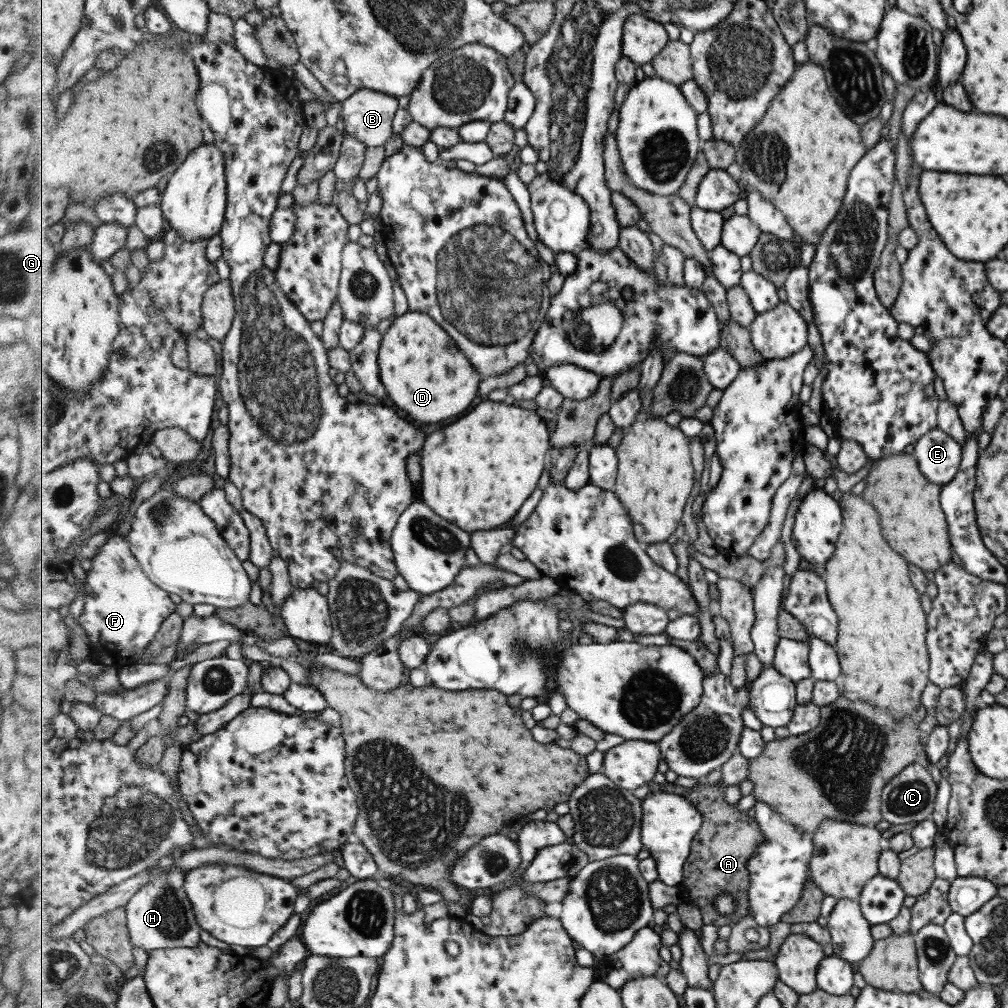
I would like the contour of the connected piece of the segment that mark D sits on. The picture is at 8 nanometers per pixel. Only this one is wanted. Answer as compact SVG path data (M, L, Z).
M410 310L407 314L395 316L384 334L379 353L381 380L387 388L388 397L413 420L419 420L423 424L443 422L447 418L455 418L461 412L465 412L479 394L477 390L483 382L483 377L473 370L467 358L469 357L463 356L463 352L459 350L450 333L447 334L446 328L443 328L434 317L425 312Z

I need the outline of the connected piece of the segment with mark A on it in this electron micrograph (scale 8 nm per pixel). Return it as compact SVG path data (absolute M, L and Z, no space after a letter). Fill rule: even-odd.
M701 780L698 785L687 789L687 798L703 813L703 826L699 831L697 838L694 840L690 858L686 862L686 879L681 884L682 889L682 901L692 903L696 905L702 914L702 920L705 925L729 926L735 927L741 918L745 918L747 915L751 915L750 908L750 886L751 886L751 871L749 862L751 856L754 856L755 850L767 840L765 833L757 817L751 817L747 814L747 811L737 810L736 804L729 804L725 800L725 790L727 790L727 784L723 781L710 785L705 783L705 780ZM719 893L733 893L733 897L737 899L737 912L729 914L729 916L723 916L717 908L715 908L715 897Z

